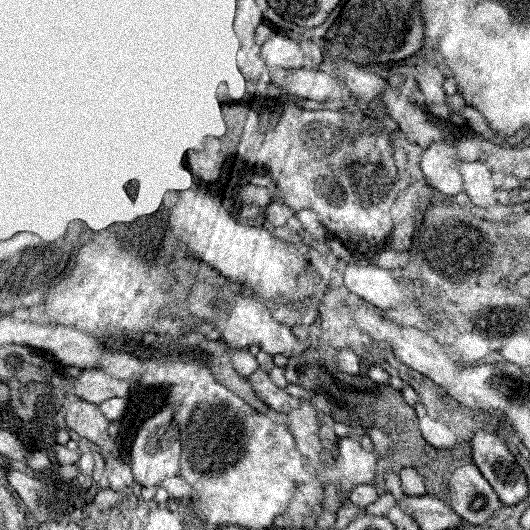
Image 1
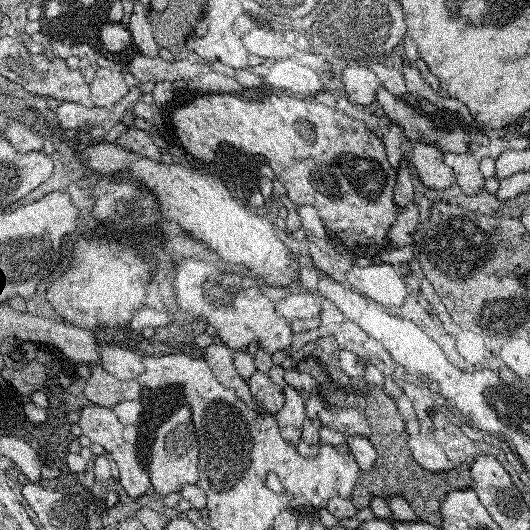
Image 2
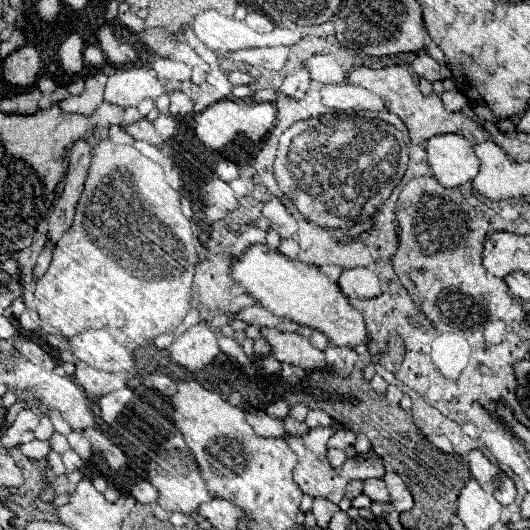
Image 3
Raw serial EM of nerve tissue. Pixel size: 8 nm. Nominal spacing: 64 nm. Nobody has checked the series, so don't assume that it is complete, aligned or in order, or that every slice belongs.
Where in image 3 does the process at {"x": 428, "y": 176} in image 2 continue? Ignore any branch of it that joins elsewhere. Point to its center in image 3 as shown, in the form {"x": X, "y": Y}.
{"x": 454, "y": 162}

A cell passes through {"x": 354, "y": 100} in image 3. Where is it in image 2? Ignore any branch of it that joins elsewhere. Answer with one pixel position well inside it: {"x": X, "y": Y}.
{"x": 298, "y": 80}

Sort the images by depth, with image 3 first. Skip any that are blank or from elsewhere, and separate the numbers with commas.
3, 1, 2

